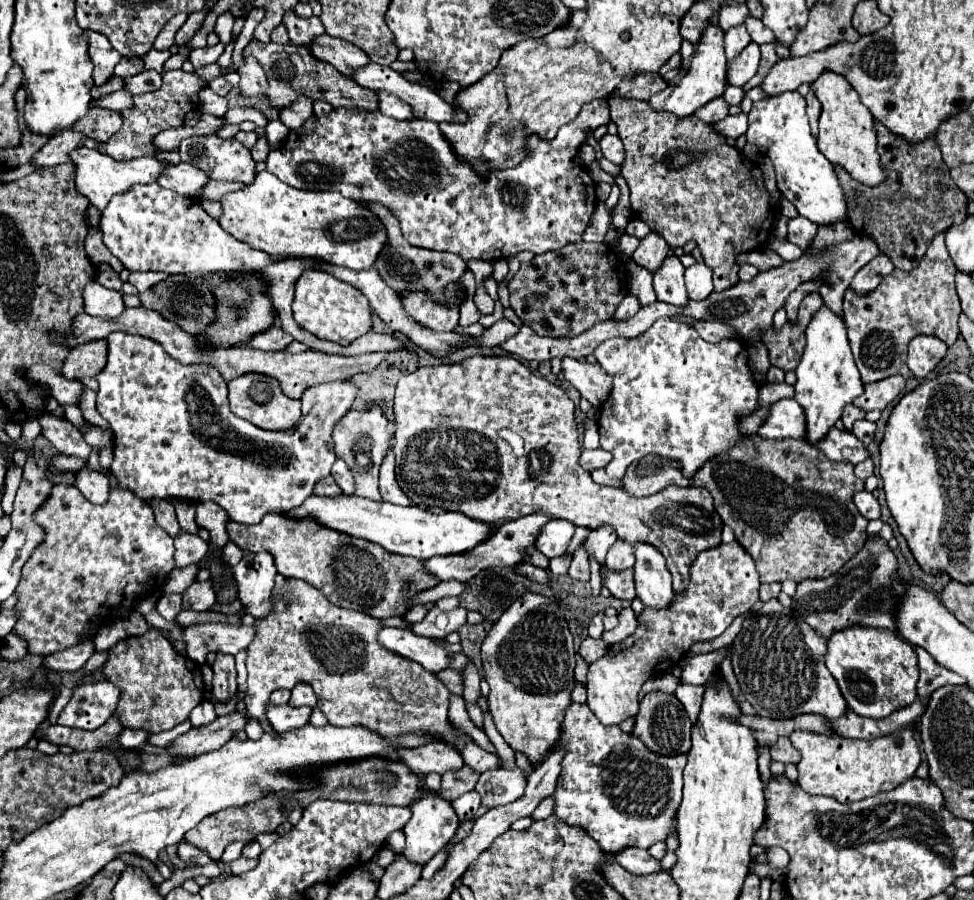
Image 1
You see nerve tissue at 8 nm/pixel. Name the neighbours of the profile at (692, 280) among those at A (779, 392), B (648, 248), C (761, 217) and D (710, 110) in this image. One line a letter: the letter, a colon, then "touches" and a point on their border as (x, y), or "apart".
A: apart
B: apart
C: touches (712, 274)
D: apart

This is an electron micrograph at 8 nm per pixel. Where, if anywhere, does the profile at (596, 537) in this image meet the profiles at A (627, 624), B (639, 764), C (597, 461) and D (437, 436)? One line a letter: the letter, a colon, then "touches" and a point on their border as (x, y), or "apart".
A: apart
B: apart
C: apart
D: touches (608, 526)

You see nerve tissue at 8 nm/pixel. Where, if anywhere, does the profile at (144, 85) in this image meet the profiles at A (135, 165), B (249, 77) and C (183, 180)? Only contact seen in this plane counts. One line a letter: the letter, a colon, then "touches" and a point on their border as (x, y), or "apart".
A: apart
B: apart
C: apart

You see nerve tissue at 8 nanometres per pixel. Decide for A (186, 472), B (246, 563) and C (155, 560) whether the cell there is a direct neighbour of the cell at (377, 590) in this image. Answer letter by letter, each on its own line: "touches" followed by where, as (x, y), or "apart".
A: touches (260, 520)
B: touches (269, 554)
C: apart

